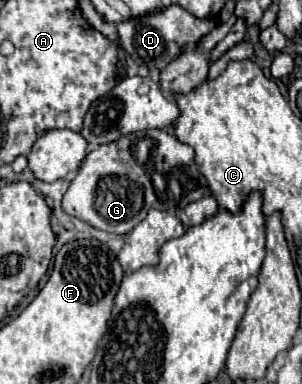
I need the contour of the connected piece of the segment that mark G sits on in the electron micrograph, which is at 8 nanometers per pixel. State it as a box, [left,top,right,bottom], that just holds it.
[62,128,210,236]

